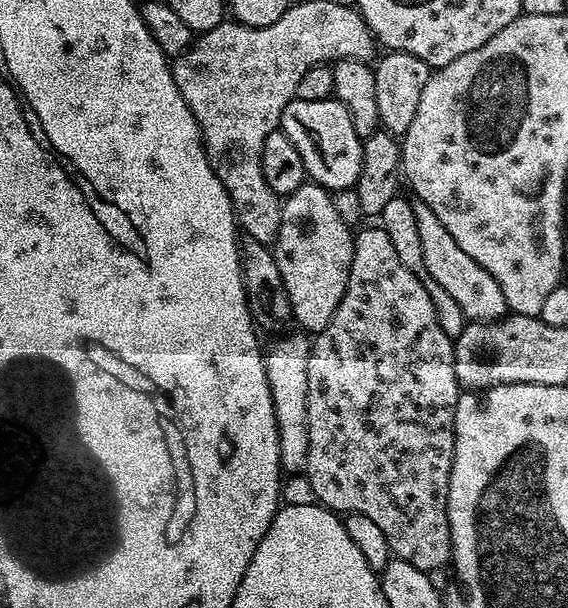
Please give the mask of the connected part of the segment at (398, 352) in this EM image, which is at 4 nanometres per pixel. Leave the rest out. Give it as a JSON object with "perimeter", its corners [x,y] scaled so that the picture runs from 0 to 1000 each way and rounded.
{"perimeter":[[[667,372],[636,373],[623,388],[623,424],[613,446],[613,475],[595,497],[595,510],[588,510],[588,523],[570,541],[555,548],[542,581],[542,768],[539,785],[558,824],[593,845],[627,844],[644,847],[669,865],[685,905],[695,919],[722,924],[736,938],[755,944],[766,934],[787,929],[796,919],[796,887],[789,863],[789,801],[796,778],[799,753],[799,727],[803,711],[798,707],[803,692],[803,663],[812,648],[810,630],[799,615],[799,586],[796,582],[798,554],[782,548],[778,536],[768,528],[764,500],[757,497],[757,484],[746,462],[738,461],[715,438],[708,438],[708,424],[701,424],[687,385]]]}

